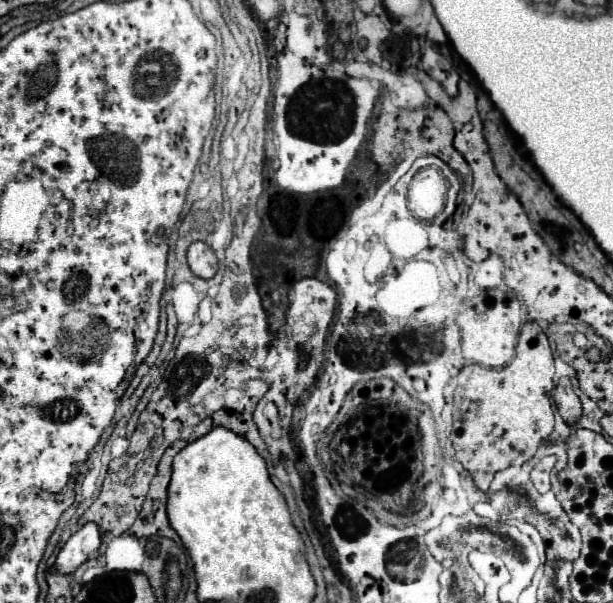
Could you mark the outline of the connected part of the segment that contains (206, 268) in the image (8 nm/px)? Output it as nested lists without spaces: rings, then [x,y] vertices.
[[[195,241],[189,245],[187,249],[187,263],[191,267],[191,271],[197,277],[209,279],[217,273],[217,257],[213,253],[213,249],[209,245],[205,245],[203,241]]]

